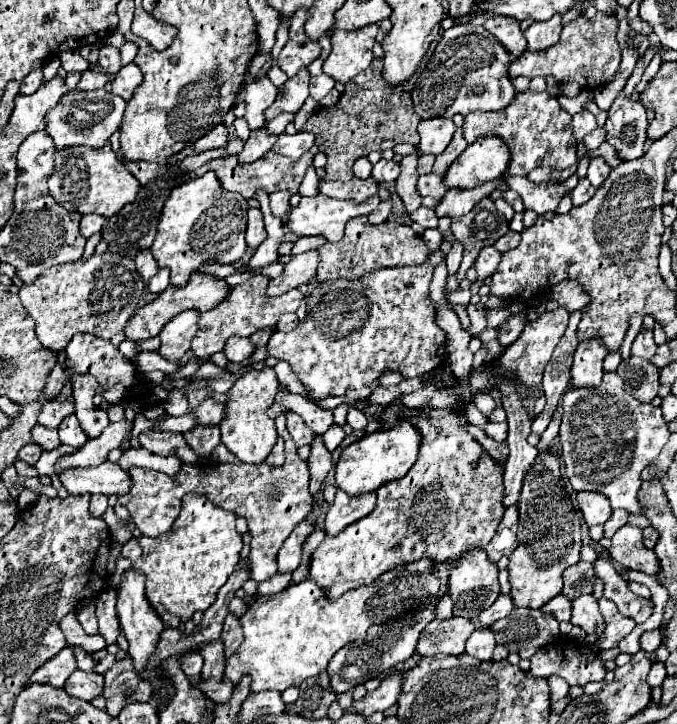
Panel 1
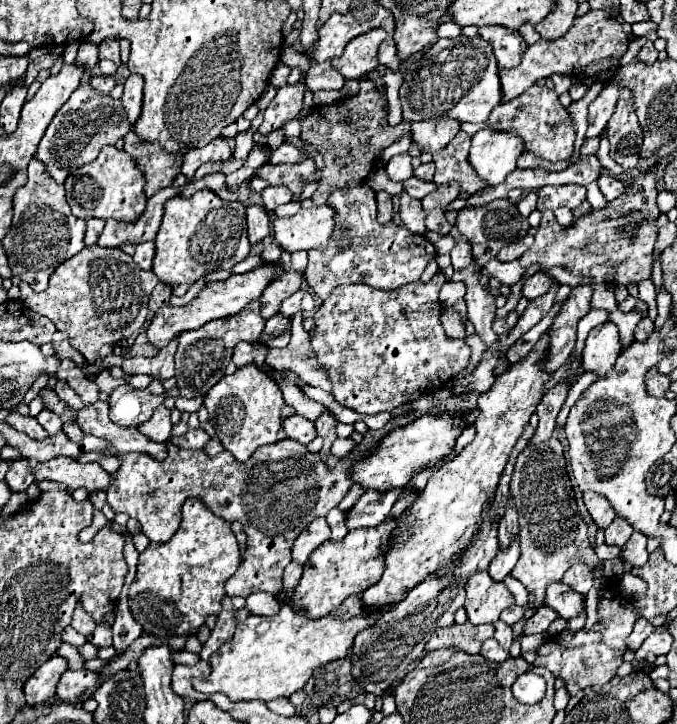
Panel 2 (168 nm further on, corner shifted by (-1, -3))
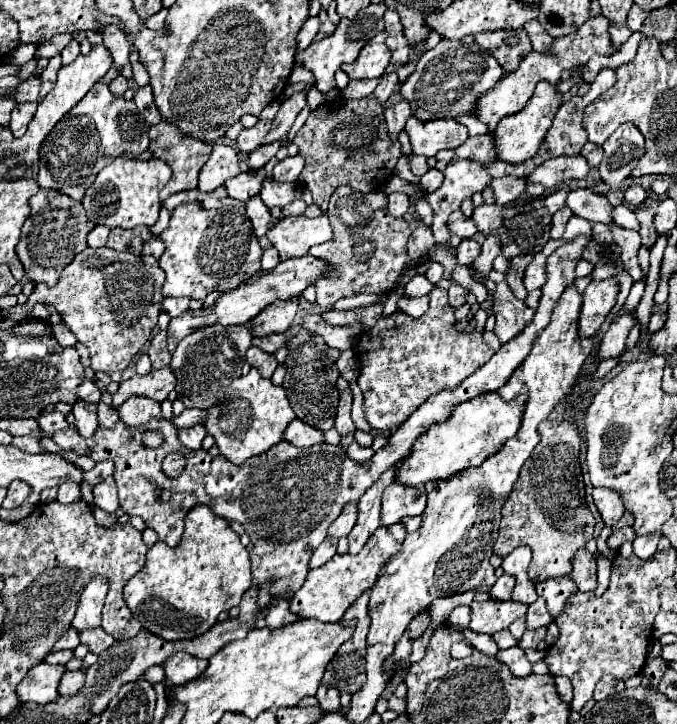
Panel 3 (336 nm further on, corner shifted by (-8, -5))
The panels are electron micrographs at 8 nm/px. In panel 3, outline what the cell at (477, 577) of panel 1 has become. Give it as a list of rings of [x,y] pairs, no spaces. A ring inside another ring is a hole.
[[[514,599],[510,601],[472,601],[472,621],[470,629],[476,633],[496,633],[506,629],[514,619],[526,615],[526,605],[518,603]]]

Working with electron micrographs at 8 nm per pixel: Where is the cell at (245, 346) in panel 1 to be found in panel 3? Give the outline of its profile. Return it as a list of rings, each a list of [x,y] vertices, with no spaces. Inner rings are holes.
[[[250,347],[250,349],[246,351],[246,357],[244,357],[244,359],[246,359],[246,363],[250,363],[252,367],[256,367],[256,369],[260,371],[260,375],[266,377],[266,379],[272,377],[272,373],[274,373],[274,369],[276,369],[276,365],[278,365],[278,361],[276,361],[274,355],[270,355],[270,353],[266,353],[266,351],[258,349],[258,347]]]

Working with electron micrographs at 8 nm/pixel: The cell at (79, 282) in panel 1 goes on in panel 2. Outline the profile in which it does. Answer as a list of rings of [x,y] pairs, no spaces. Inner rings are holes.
[[[95,243],[61,263],[43,293],[35,293],[27,283],[19,287],[21,301],[31,311],[51,319],[59,331],[69,335],[71,345],[83,353],[89,363],[95,363],[103,345],[115,345],[143,327],[147,319],[147,301],[157,283],[159,279],[153,271],[143,271],[121,249],[103,249]]]

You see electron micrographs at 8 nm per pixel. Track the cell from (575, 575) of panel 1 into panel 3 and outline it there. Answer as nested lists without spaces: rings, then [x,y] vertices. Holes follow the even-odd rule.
[[[580,549],[576,553],[576,559],[572,563],[570,579],[578,585],[580,591],[594,591],[596,589],[596,561],[586,549]]]

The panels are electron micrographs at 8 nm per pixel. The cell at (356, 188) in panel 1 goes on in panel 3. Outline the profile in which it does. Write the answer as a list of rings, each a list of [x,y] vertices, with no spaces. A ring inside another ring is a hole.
[[[338,187],[330,197],[326,215],[334,235],[330,241],[314,245],[310,255],[326,261],[334,269],[336,277],[322,275],[316,279],[316,303],[326,309],[342,297],[392,291],[402,273],[408,269],[406,243],[410,237],[410,227],[406,219],[394,219],[388,215],[386,195],[380,189],[372,193],[360,193],[350,187]]]

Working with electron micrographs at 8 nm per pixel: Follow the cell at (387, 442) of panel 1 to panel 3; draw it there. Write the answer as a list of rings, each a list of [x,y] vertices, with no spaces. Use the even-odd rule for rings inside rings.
[[[482,393],[482,397],[460,403],[448,421],[432,425],[414,441],[412,453],[398,463],[396,481],[400,481],[400,485],[416,487],[426,485],[428,481],[448,479],[466,467],[480,465],[488,455],[496,453],[506,439],[516,435],[524,411],[524,399],[526,397],[520,395],[506,403],[496,393]]]

